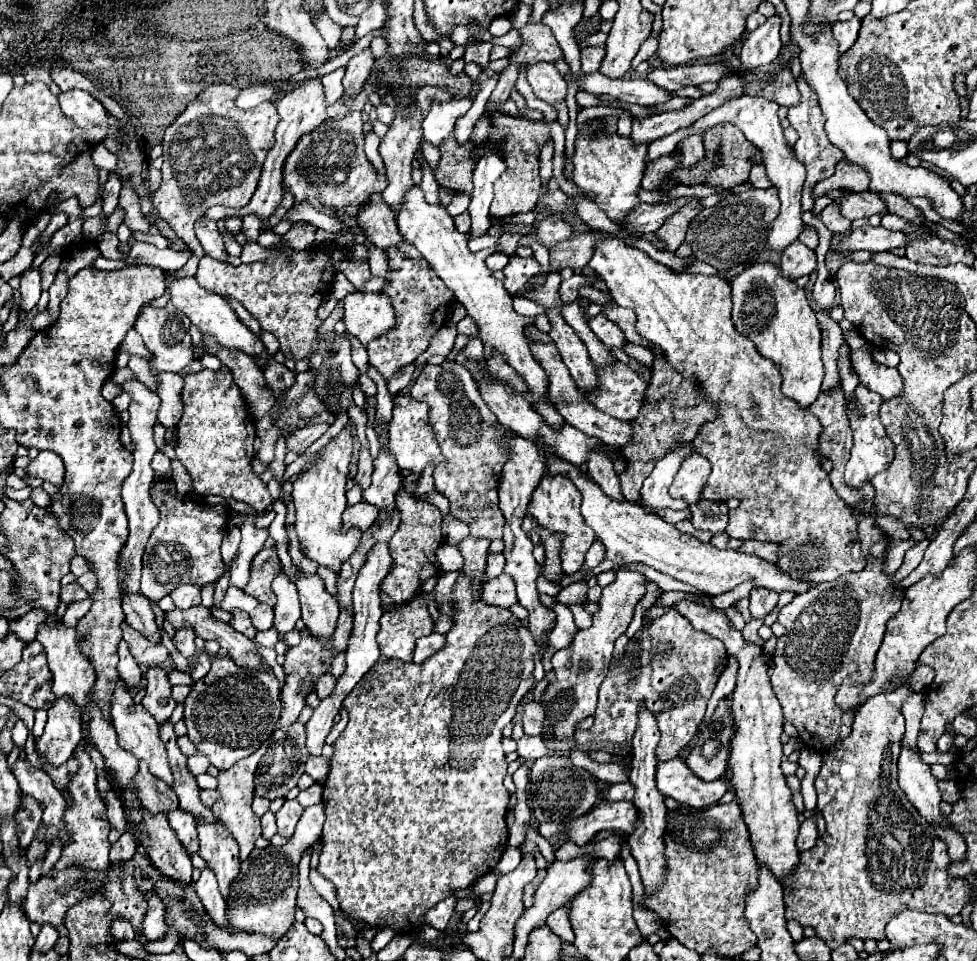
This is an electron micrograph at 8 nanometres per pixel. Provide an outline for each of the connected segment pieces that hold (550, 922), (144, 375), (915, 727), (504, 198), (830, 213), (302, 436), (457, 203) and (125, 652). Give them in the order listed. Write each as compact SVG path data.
M568 905L558 907L556 911L552 911L552 913L548 915L548 919L546 919L546 925L548 925L548 927L552 929L552 933L556 933L562 941L572 943L574 933L572 933L572 925L570 925L570 921L568 921Z
M132 355L130 361L128 361L128 369L136 375L138 381L142 381L146 387L151 391L156 392L158 385L156 379L152 379L150 375L150 369L148 369L148 361L144 357L138 357L138 355Z
M914 693L910 697L910 701L906 701L904 705L904 717L906 717L906 733L902 743L908 745L908 749L916 749L916 739L918 739L918 731L920 731L920 719L924 715L924 697L920 693Z
M492 113L492 125L494 127L504 127L504 123L510 129L510 137L504 143L504 157L508 163L508 169L500 175L493 185L494 198L490 207L490 217L502 219L506 215L516 215L516 213L528 213L536 207L538 199L538 189L540 189L540 175L538 175L538 155L544 145L544 141L550 137L548 127L536 121L520 119L520 117L510 117L504 113Z
M836 201L822 209L820 219L832 233L842 233L842 231L848 231L848 227L850 227L850 221L840 213L840 207Z
M318 423L318 425L306 425L304 429L292 433L292 437L288 437L286 441L286 447L290 451L296 451L296 453L304 453L322 433L328 431L328 423Z
M454 193L452 203L446 207L446 211L448 211L452 217L456 217L456 215L464 213L464 211L468 209L468 205L470 205L470 195L468 195L468 193Z
M124 639L120 641L118 645L118 657L120 657L120 663L118 663L118 673L120 677L130 685L130 687L136 687L140 683L140 677L142 677L142 671L140 667L136 665L128 645L124 645Z

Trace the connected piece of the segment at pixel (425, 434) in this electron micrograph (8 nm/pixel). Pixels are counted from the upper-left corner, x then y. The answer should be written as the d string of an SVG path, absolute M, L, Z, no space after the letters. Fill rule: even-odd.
M398 395L394 397L394 415L390 421L390 451L394 453L400 469L406 469L414 475L418 475L416 489L412 493L412 497L416 501L422 501L426 495L438 493L432 481L432 471L444 461L444 455L440 453L440 447L436 445L434 433L428 427L428 405L414 401L408 395Z

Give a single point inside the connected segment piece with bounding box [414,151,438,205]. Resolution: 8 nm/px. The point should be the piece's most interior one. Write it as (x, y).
(429, 187)

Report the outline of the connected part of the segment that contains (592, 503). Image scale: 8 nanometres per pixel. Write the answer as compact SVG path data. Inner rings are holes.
M544 455L544 457L546 457L546 467L550 473L562 473L562 475L570 477L572 483L580 489L582 517L594 529L594 533L604 543L604 547L608 549L606 559L583 579L586 582L591 577L597 576L599 570L606 572L608 569L614 569L620 563L638 561L638 563L646 563L646 565L670 575L682 583L688 583L710 597L722 595L744 581L752 581L754 587L766 587L776 593L790 591L794 595L806 593L812 587L812 581L796 581L794 577L788 577L788 573L784 573L776 563L768 563L760 557L752 557L748 553L740 553L734 549L720 551L712 543L700 543L694 535L678 531L676 525L664 521L660 515L644 513L644 509L638 503L630 503L630 501L620 503L620 501L606 497L596 483L588 481L582 475L582 471L578 467L570 465L568 461L560 461L558 457L552 457L552 455Z

